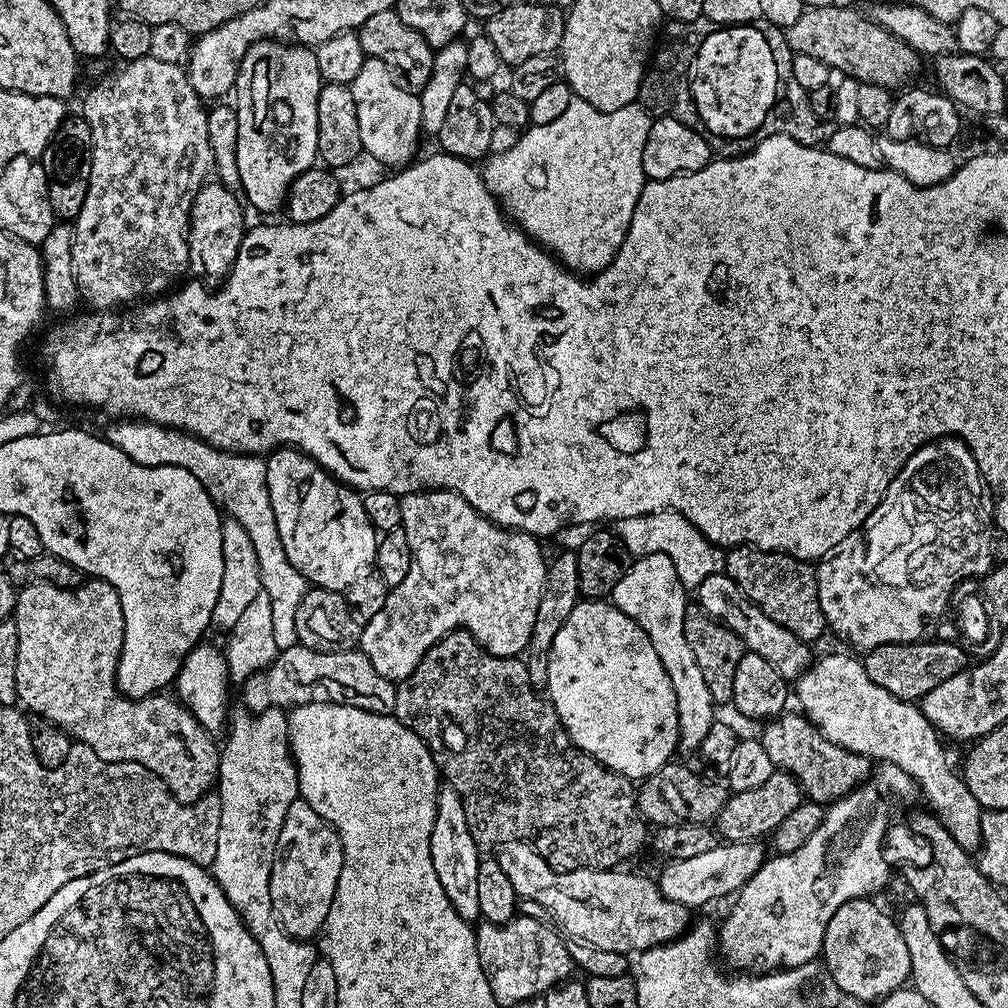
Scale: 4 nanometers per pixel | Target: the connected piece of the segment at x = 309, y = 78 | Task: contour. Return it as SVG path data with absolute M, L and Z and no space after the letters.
M280 38L260 40L244 55L236 76L236 172L247 203L260 212L283 209L288 187L318 160L318 94L322 87L318 58L311 47Z

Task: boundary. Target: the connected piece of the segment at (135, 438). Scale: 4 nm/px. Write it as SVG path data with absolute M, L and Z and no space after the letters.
M124 418L121 421L121 424L114 425L109 432L106 432L106 436L112 443L118 445L131 460L151 468L159 464L173 464L174 466L188 468L198 479L204 482L204 487L209 492L218 494L218 496L220 492L221 497L219 496L219 499L222 504L222 499L224 499L225 505L223 504L223 507L225 509L228 507L232 511L229 513L250 534L250 542L254 542L254 548L258 554L258 562L256 563L258 580L263 591L268 592L270 602L273 603L274 635L277 646L280 650L294 647L298 642L296 635L296 607L302 602L302 598L307 594L310 585L303 574L292 565L290 558L286 558L286 550L282 546L282 534L278 534L278 522L274 518L274 506L270 502L270 494L268 493L265 461L256 454L241 454L238 451L216 448L215 445L208 444L207 441L193 436L191 432L184 431L183 428L166 428L161 423L151 424L149 420L143 418Z

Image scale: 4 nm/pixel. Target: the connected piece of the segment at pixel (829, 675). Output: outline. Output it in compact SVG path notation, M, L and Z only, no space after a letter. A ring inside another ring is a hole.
M840 652L821 660L819 657L795 681L794 696L800 699L799 707L825 736L873 761L901 768L916 783L922 796L928 799L927 807L932 814L939 818L963 849L974 852L983 845L981 818L984 810L957 771L955 774L950 768L938 731L915 703L900 700L889 690L875 685L859 659L843 656Z

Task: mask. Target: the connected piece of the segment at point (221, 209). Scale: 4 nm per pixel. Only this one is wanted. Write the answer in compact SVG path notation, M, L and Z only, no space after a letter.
M205 183L192 203L192 221L188 227L188 254L195 267L197 264L210 279L220 282L231 272L242 238L246 235L245 205L241 197L236 197L226 185L212 183Z

